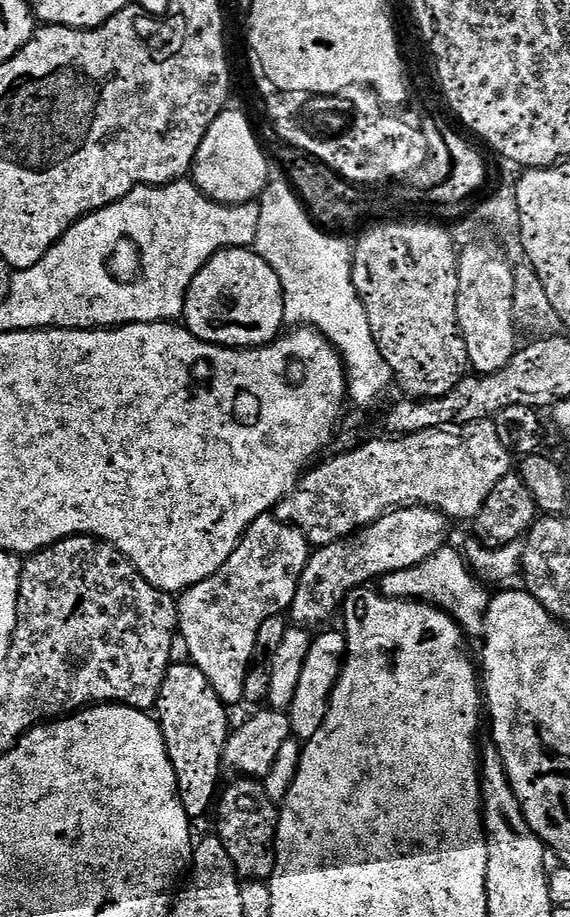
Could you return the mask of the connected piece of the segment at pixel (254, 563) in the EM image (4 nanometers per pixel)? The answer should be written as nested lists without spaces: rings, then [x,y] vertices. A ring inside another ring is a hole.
[[[272,514],[260,516],[244,531],[240,545],[217,572],[179,593],[176,600],[180,615],[179,635],[190,638],[193,645],[224,640],[220,644],[224,660],[219,660],[218,649],[208,648],[204,661],[198,664],[216,689],[225,690],[232,680],[239,681],[245,675],[244,660],[253,659],[256,635],[262,630],[262,622],[291,609],[309,555],[310,545],[301,528],[283,524]]]

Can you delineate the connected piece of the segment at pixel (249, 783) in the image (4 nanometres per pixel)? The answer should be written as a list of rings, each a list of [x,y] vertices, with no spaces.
[[[236,778],[236,781],[220,796],[220,809],[217,810],[215,835],[219,836],[224,844],[226,854],[236,867],[236,875],[244,880],[267,881],[271,877],[276,865],[276,831],[280,821],[277,801],[272,801],[272,796],[263,788],[261,781],[256,778]]]

